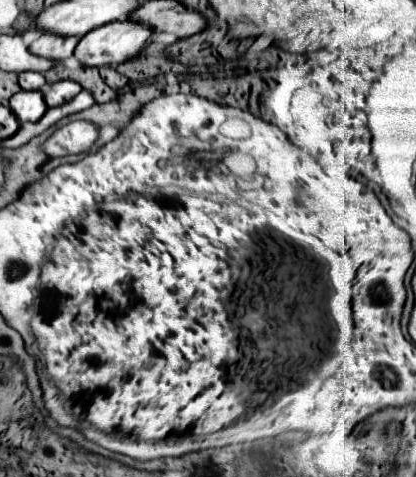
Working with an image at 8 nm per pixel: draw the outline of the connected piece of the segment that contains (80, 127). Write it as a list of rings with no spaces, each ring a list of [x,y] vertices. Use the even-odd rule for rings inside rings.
[[[72,121],[60,129],[56,129],[44,143],[42,151],[48,157],[66,157],[66,155],[80,155],[86,153],[92,143],[96,141],[98,131],[92,123],[86,121]]]

